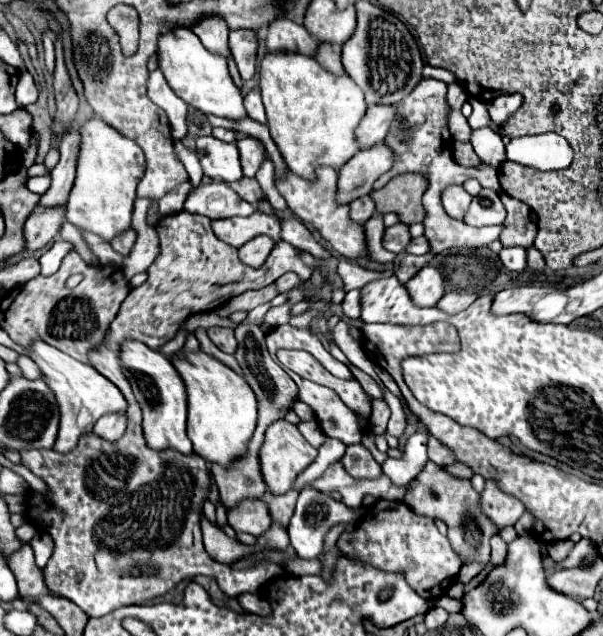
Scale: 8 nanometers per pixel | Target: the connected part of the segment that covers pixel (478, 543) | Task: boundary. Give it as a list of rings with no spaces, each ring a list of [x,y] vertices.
[[[428,461],[423,471],[408,484],[405,505],[409,505],[417,515],[427,515],[433,519],[441,519],[449,527],[449,541],[455,547],[465,563],[483,561],[489,563],[489,539],[499,531],[491,519],[487,519],[479,511],[479,493],[465,479],[451,477],[443,467]]]

